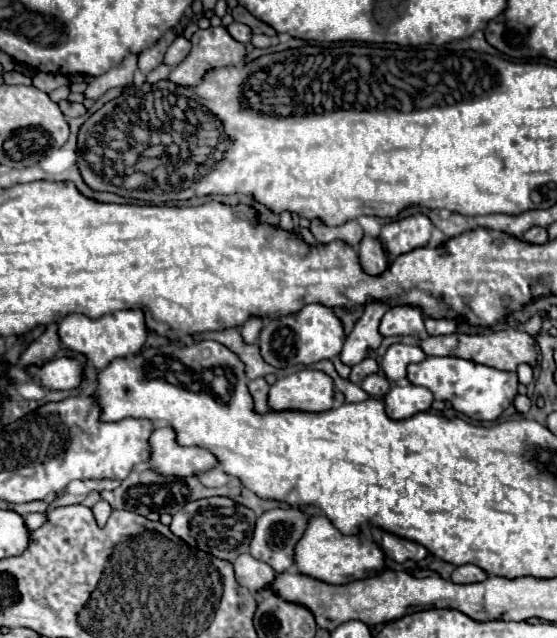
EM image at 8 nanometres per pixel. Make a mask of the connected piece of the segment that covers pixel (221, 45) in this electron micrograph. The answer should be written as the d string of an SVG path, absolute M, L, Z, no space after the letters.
M226 27L198 29L192 35L190 55L180 65L174 67L168 79L182 87L196 87L202 83L204 75L210 69L240 65L244 63L244 57L246 57L244 45L234 41Z

